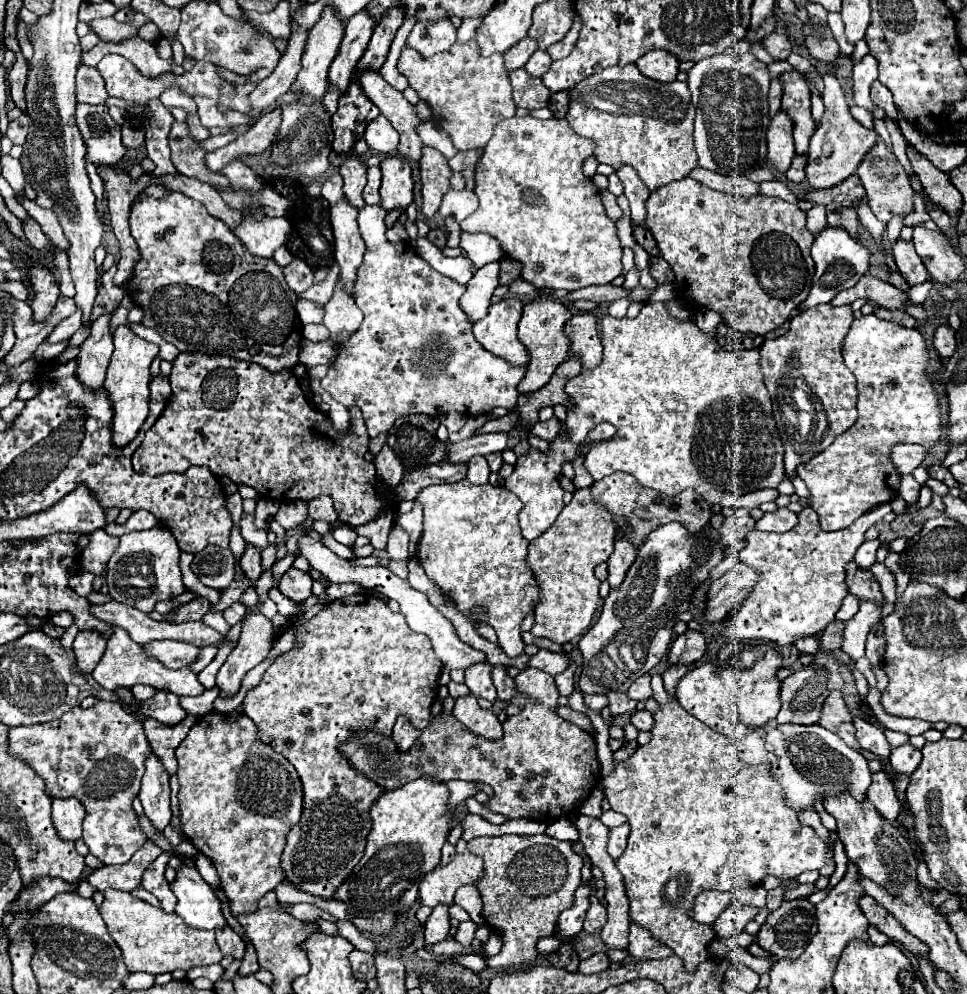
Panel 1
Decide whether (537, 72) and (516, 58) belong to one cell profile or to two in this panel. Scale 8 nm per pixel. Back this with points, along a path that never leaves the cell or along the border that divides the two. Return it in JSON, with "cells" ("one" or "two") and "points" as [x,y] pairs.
{"cells":"two","points":[[524,67],[530,56],[539,49]]}

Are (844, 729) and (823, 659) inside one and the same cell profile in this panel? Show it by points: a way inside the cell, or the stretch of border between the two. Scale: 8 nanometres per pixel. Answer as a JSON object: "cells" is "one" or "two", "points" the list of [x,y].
{"cells":"two","points":[[818,724],[824,702],[830,695],[830,692],[832,690],[842,691]]}

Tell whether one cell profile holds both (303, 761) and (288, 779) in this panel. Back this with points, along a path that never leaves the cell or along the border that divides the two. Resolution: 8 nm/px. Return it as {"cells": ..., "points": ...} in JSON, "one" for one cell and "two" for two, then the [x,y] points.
{"cells":"two","points":[[256,733],[260,742],[267,744],[282,756],[285,756],[300,775],[302,788],[304,789],[304,809],[300,822],[288,834]]}

